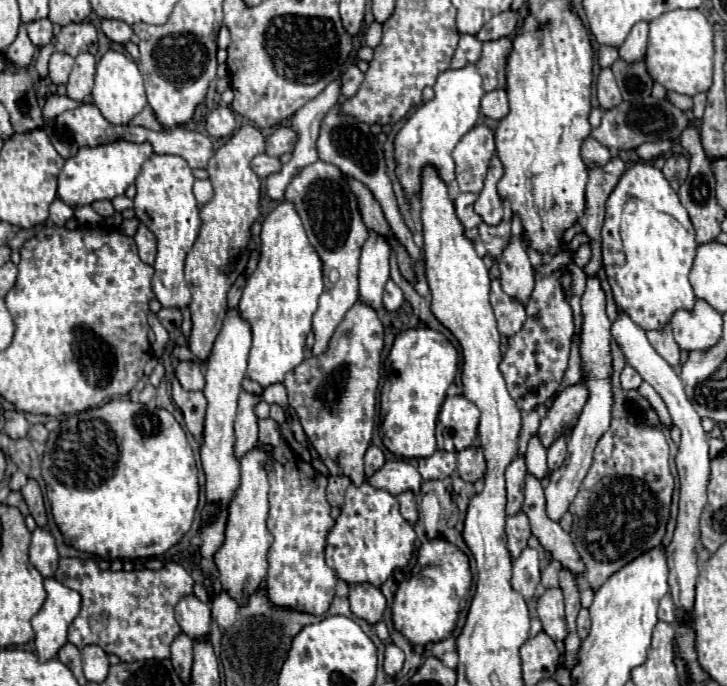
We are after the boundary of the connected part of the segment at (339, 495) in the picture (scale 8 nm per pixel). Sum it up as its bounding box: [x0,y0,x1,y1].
[328,476,350,506]

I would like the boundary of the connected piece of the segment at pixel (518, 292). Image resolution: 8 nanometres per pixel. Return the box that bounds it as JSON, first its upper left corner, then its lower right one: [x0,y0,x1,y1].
[498,236,534,304]

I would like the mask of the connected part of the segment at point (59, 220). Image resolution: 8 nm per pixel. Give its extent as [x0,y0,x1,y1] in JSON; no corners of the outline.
[50,198,74,226]

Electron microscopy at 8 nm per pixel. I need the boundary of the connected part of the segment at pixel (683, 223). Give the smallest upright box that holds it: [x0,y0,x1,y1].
[602,162,696,330]

